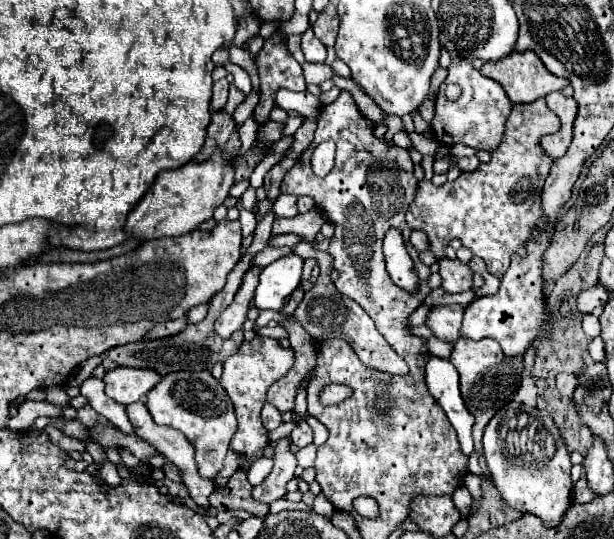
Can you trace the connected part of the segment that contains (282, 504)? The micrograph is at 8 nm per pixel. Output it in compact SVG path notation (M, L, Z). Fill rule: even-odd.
M282 498L270 504L269 514L276 514L282 510L301 510L307 512L313 511L311 507L308 507L302 501L292 502Z

